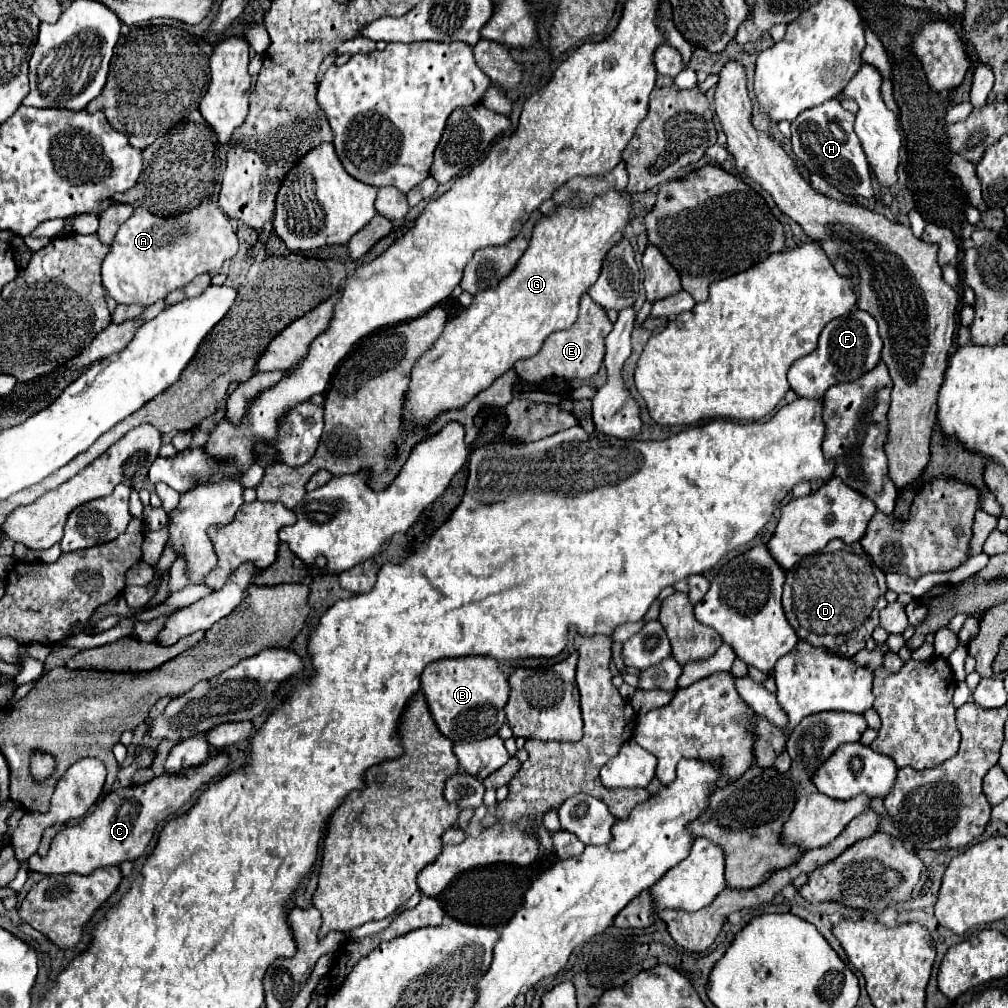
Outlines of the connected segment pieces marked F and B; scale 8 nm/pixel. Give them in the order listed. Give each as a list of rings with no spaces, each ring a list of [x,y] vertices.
[[[854,309],[828,323],[828,327],[820,335],[818,347],[790,367],[788,381],[790,387],[798,393],[798,397],[822,399],[832,385],[856,381],[864,373],[872,371],[878,365],[880,355],[882,355],[882,339],[878,335],[878,325],[874,317],[868,315],[866,311]]]
[[[494,657],[434,661],[422,673],[422,693],[438,729],[454,743],[486,739],[494,735],[506,721],[504,705],[508,703],[510,687]]]

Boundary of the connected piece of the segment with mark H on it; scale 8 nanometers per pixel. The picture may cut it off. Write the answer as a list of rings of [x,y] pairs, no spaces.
[[[832,97],[828,103],[802,111],[792,121],[792,151],[806,165],[810,173],[818,173],[826,183],[836,187],[844,195],[872,197],[872,183],[868,173],[868,161],[860,141],[852,129],[854,115]]]

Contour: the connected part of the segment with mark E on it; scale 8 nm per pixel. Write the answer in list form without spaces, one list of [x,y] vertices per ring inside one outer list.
[[[588,293],[582,295],[580,299],[580,313],[576,323],[560,333],[552,333],[538,355],[530,357],[530,359],[520,359],[514,369],[518,373],[518,377],[522,377],[524,381],[542,381],[548,377],[560,377],[566,381],[588,381],[590,377],[594,377],[602,365],[604,359],[604,337],[610,333],[612,329],[612,321],[606,317],[606,311],[602,307],[596,307],[596,303],[590,299]]]

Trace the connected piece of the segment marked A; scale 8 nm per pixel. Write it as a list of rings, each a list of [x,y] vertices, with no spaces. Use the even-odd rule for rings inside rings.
[[[212,201],[172,217],[158,217],[136,207],[110,245],[110,253],[102,263],[102,283],[118,303],[148,307],[170,291],[184,287],[196,275],[218,271],[236,253],[238,237],[230,219]]]

